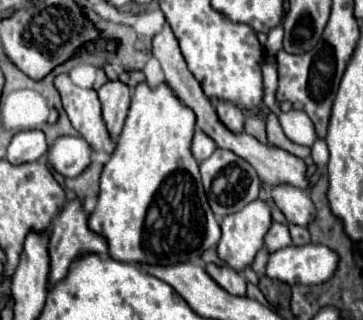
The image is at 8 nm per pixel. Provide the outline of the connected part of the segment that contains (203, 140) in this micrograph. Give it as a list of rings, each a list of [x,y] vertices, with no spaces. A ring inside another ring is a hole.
[[[195,128],[195,136],[193,136],[191,152],[193,152],[193,156],[197,158],[197,162],[201,162],[201,160],[205,160],[207,156],[211,156],[211,152],[213,152],[215,148],[217,148],[215,142],[213,142],[203,130]]]

